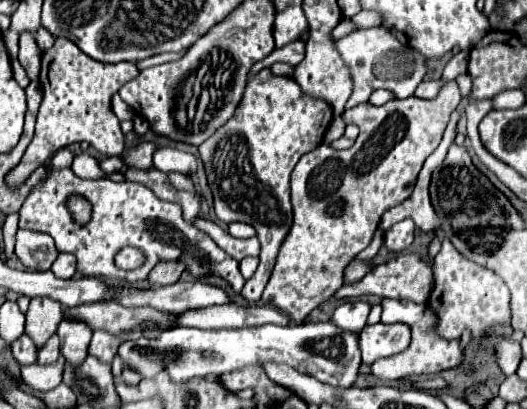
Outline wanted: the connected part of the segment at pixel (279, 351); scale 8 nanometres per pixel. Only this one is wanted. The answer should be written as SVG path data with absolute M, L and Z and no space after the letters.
M327 321L327 323L301 323L301 325L287 325L287 327L281 327L281 325L263 325L263 327L251 327L251 329L221 329L221 331L203 331L203 329L191 329L191 327L173 327L173 329L167 329L163 331L163 335L155 341L147 341L147 339L139 339L139 341L125 341L119 345L119 355L123 359L125 365L133 367L135 371L139 371L143 377L155 377L161 369L167 369L171 379L175 383L183 383L183 381L189 381L191 377L207 377L209 373L213 375L223 375L223 373L231 373L239 367L245 367L245 365L263 365L265 361L275 361L275 363L287 363L291 365L293 369L305 373L305 375L311 375L315 377L317 381L321 383L327 383L331 387L341 387L341 389L349 389L357 383L357 375L359 375L359 365L361 365L361 349L357 349L357 333L345 333L343 329L337 329L337 325L333 325L333 321Z

